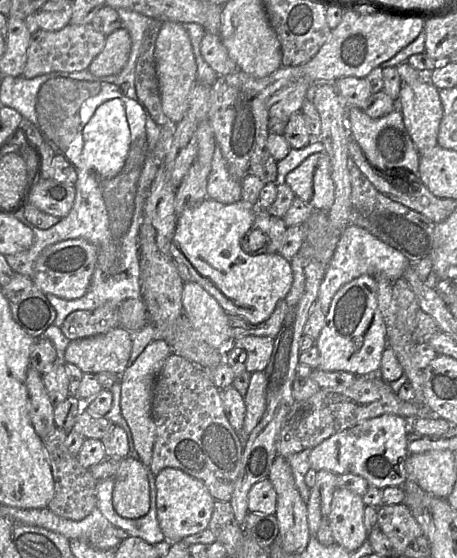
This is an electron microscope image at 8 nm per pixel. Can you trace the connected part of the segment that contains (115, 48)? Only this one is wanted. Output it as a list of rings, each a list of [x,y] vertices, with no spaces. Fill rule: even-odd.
[[[120,28],[107,36],[103,50],[91,62],[89,71],[97,77],[116,75],[126,65],[130,51],[130,35]]]

